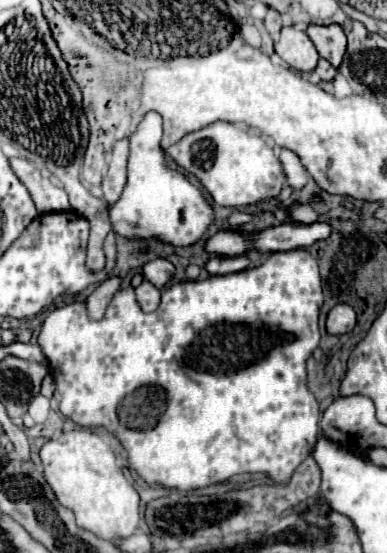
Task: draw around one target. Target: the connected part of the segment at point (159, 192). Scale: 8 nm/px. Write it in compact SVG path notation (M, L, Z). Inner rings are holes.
M138 125L138 131L130 137L128 181L116 205L108 207L110 223L118 231L132 231L132 237L136 239L190 247L208 231L214 221L214 207L204 199L200 187L192 185L186 175L166 165L166 153L160 147L158 135L154 135L152 129L144 129L142 139L142 129L144 125Z

